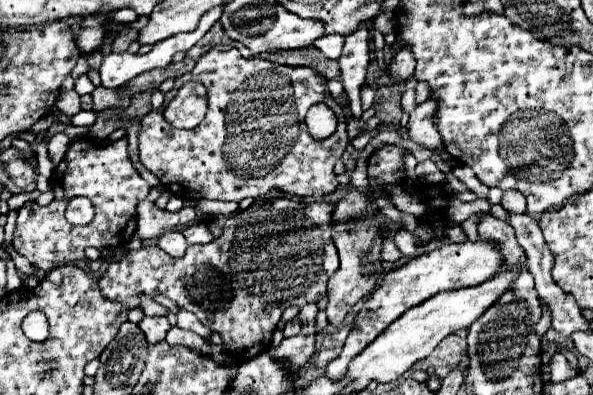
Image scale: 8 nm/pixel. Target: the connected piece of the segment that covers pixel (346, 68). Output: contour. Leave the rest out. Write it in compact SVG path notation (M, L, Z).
M360 24L360 28L352 34L346 36L344 50L338 58L340 64L340 74L342 74L342 84L344 92L348 94L350 100L350 110L356 120L362 118L362 108L360 108L360 90L366 80L366 70L370 64L370 50L368 50L368 26Z

